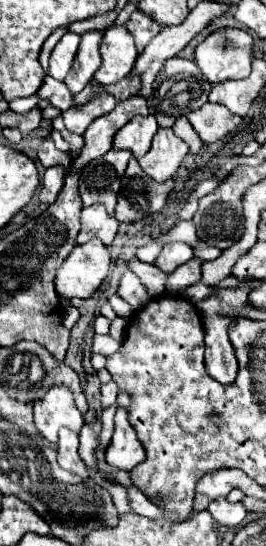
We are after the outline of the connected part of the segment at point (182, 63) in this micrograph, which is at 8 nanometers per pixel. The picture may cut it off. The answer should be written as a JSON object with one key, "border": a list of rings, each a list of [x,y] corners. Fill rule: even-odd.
{"border":[[[172,57],[164,63],[164,69],[156,75],[152,95],[148,97],[148,107],[150,113],[158,119],[160,127],[172,127],[178,117],[188,115],[190,111],[202,107],[208,101],[208,93],[210,93],[210,83],[204,81],[204,77],[200,77],[196,63],[182,57]]]}

